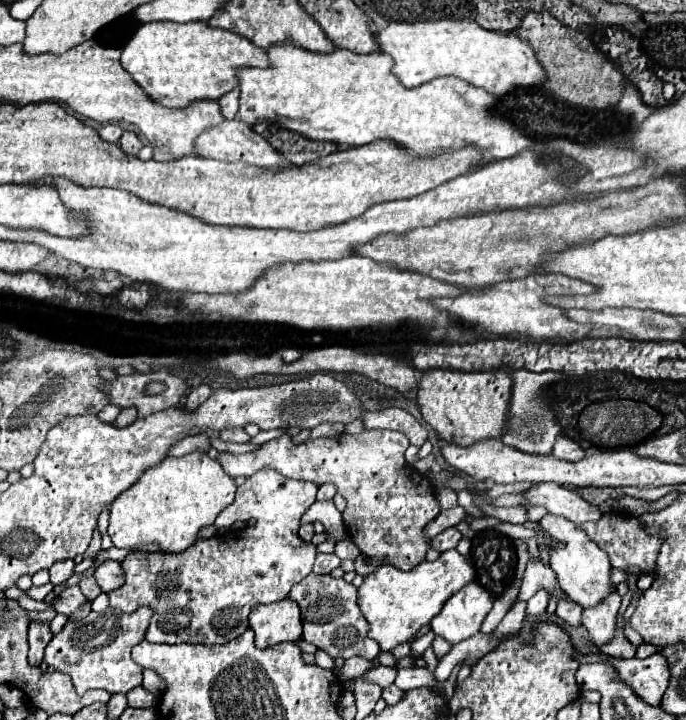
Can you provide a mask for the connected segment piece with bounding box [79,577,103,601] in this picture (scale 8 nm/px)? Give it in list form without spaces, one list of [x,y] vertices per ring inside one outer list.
[[[87,577],[87,579],[83,579],[81,583],[79,583],[79,587],[81,587],[81,591],[83,591],[83,595],[89,599],[89,601],[93,601],[95,597],[99,597],[103,591],[99,589],[99,585],[95,583],[95,579],[93,577]]]

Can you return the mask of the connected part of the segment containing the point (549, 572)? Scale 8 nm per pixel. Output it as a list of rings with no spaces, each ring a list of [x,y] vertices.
[[[529,561],[525,577],[523,577],[521,591],[519,591],[519,599],[521,601],[529,601],[541,587],[545,587],[551,595],[557,595],[559,599],[565,597],[565,593],[559,589],[559,583],[557,583],[557,577],[555,577],[553,569],[545,567],[543,563]]]

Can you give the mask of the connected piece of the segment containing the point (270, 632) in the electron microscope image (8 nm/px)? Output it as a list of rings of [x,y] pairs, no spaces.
[[[291,599],[255,605],[249,613],[249,627],[255,631],[255,645],[259,647],[271,647],[281,641],[297,641],[303,633],[299,605]]]

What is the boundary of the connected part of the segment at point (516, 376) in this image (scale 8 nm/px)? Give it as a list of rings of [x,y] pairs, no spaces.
[[[519,369],[519,371],[511,371],[513,377],[513,397],[511,397],[511,429],[515,429],[515,433],[505,433],[503,435],[503,443],[505,445],[513,445],[515,449],[521,449],[525,453],[551,453],[557,435],[561,435],[561,427],[555,423],[553,413],[549,411],[547,403],[541,397],[541,391],[563,379],[561,373],[531,373],[527,369]]]

